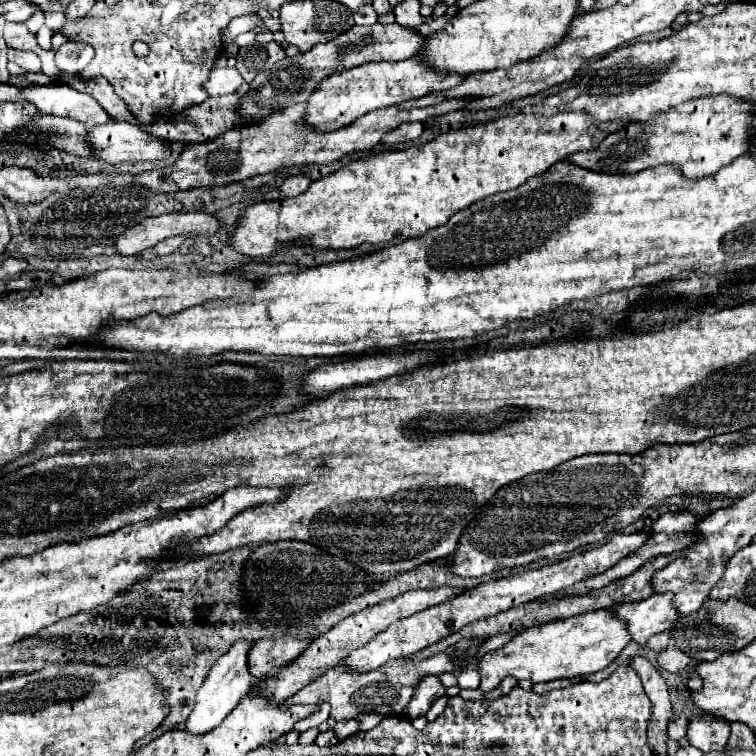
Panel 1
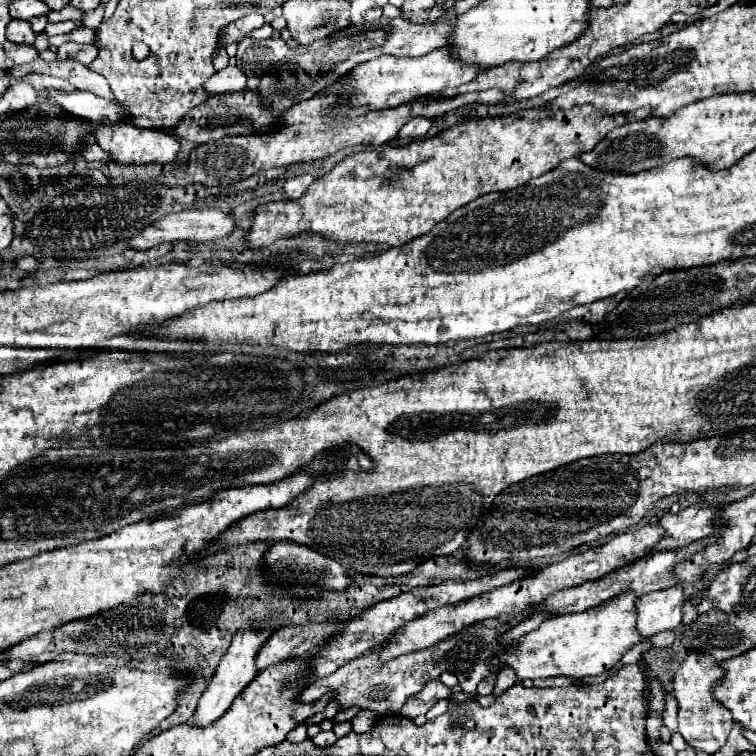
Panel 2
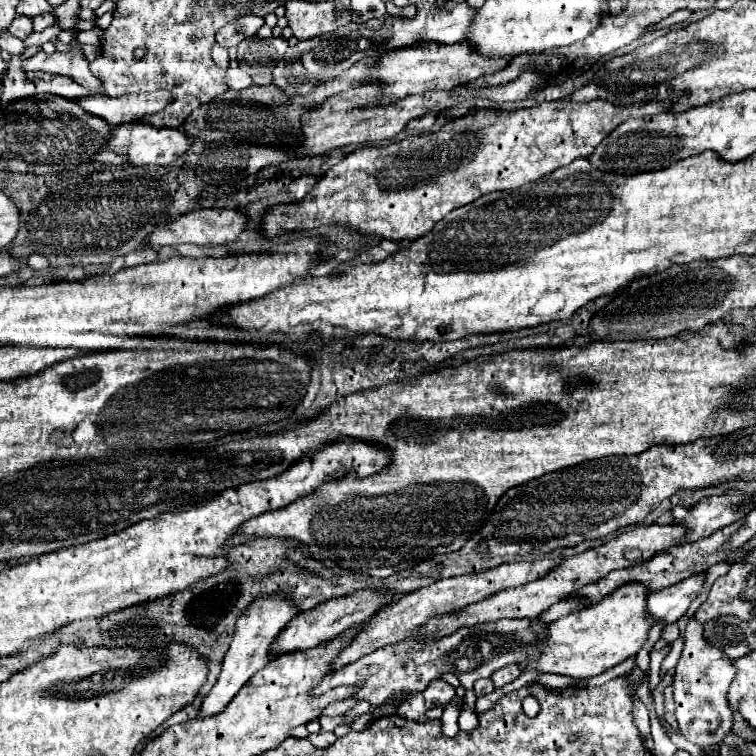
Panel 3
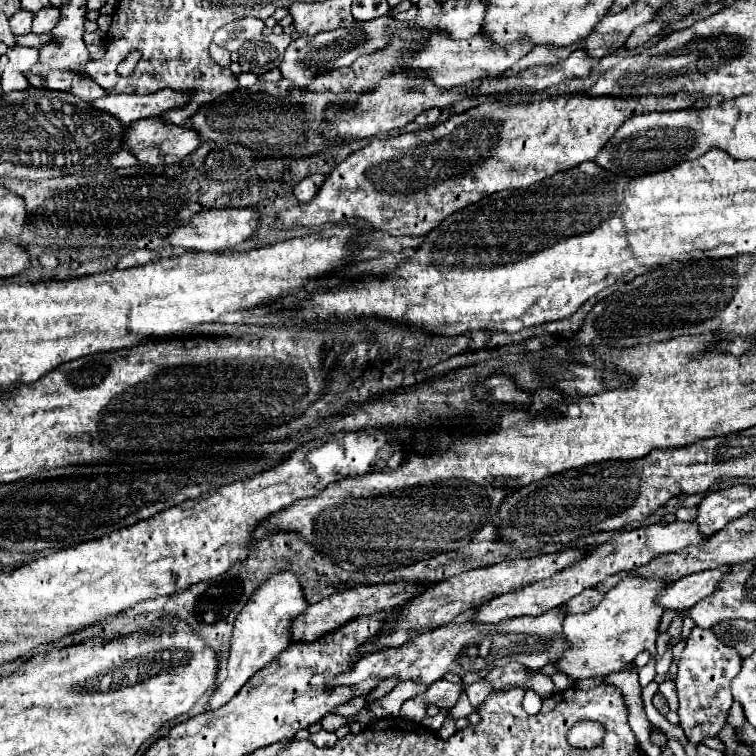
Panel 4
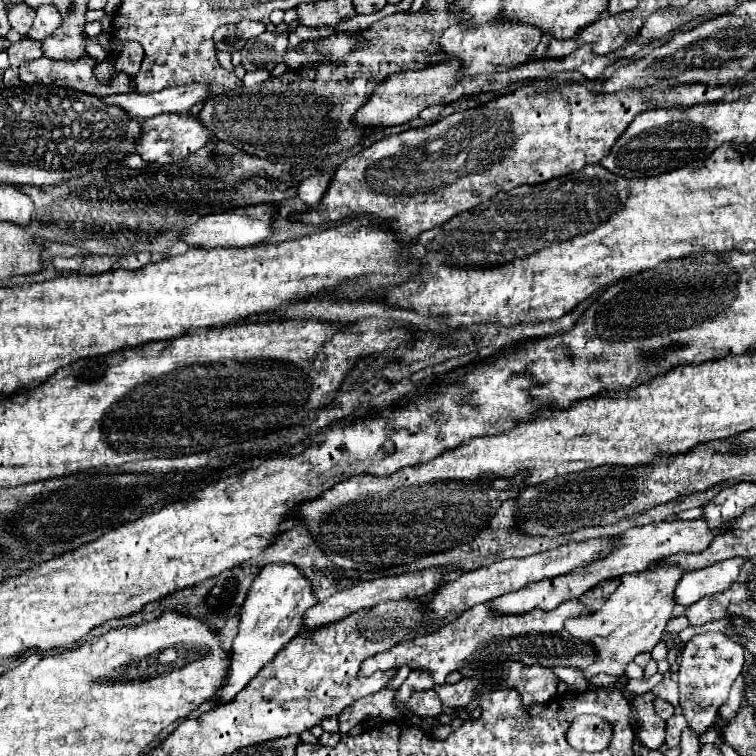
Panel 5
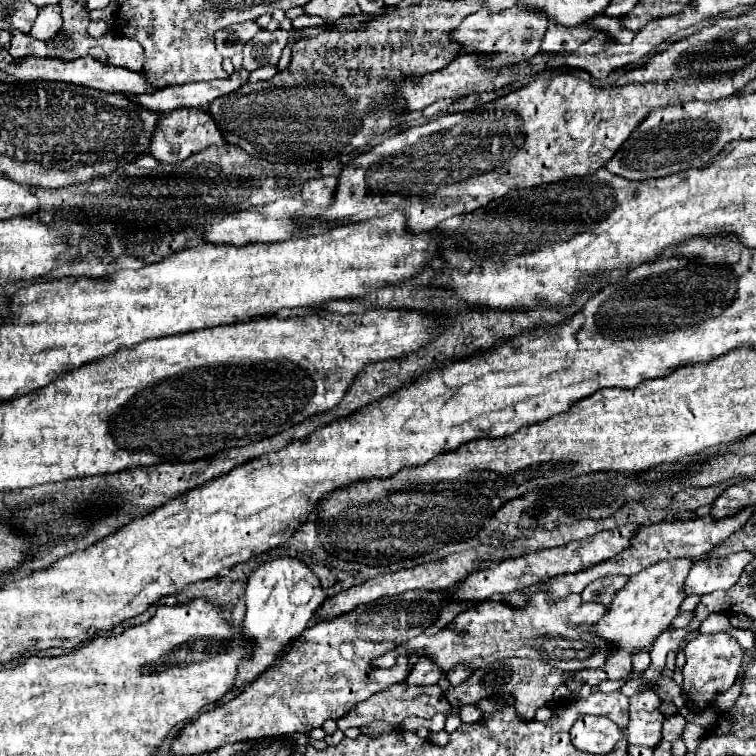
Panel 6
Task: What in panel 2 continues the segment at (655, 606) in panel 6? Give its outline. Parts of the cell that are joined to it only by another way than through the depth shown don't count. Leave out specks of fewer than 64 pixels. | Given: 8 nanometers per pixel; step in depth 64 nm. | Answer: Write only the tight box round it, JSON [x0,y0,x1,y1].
[488,590,642,680]

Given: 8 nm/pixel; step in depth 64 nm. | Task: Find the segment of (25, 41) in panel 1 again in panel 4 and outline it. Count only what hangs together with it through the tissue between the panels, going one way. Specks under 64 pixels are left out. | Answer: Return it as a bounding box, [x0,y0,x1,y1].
[10,8,32,34]

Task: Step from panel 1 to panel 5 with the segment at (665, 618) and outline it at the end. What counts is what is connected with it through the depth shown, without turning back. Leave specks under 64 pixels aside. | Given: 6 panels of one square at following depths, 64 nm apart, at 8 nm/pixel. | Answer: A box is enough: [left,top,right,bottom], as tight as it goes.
[674,556,744,606]

